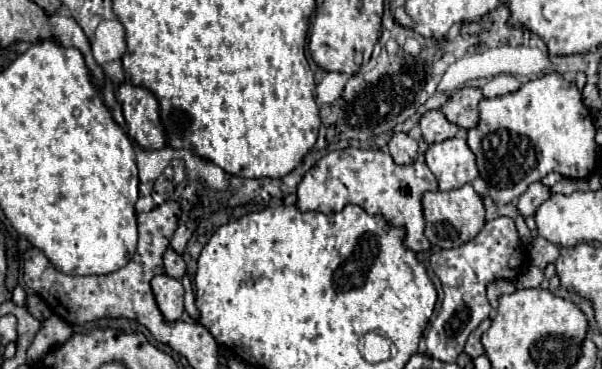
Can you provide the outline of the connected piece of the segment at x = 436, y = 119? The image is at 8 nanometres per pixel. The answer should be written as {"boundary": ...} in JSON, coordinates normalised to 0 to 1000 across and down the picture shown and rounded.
{"boundary":[[[709,301],[699,317],[699,350],[706,388],[729,388],[759,366],[762,344],[746,333],[733,301]]]}

